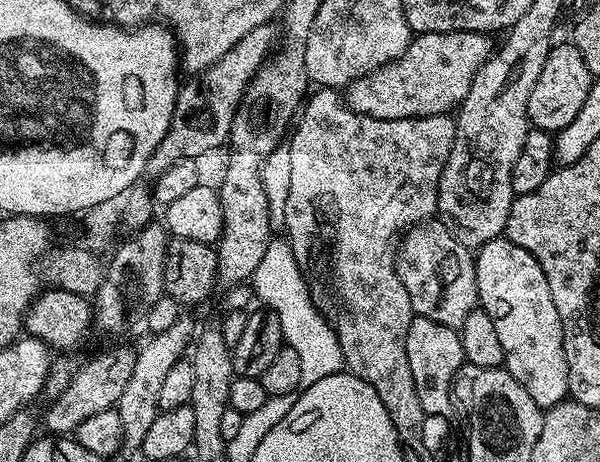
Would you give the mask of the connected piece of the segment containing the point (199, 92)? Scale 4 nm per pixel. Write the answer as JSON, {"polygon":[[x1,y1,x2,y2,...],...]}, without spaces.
{"polygon":[[278,22,257,25,257,29,253,29,253,33,245,33,245,37,241,37,241,41,237,41,237,45,233,45,233,49,229,49,221,61,209,65,204,71,194,72,188,78,191,80,188,83,186,80,180,86,169,129,151,154,149,167,152,172,164,171,186,159,202,160,202,155,217,150,222,143,224,146,230,140,233,117,239,102,243,100,252,77,276,50,280,39,281,27]]}

